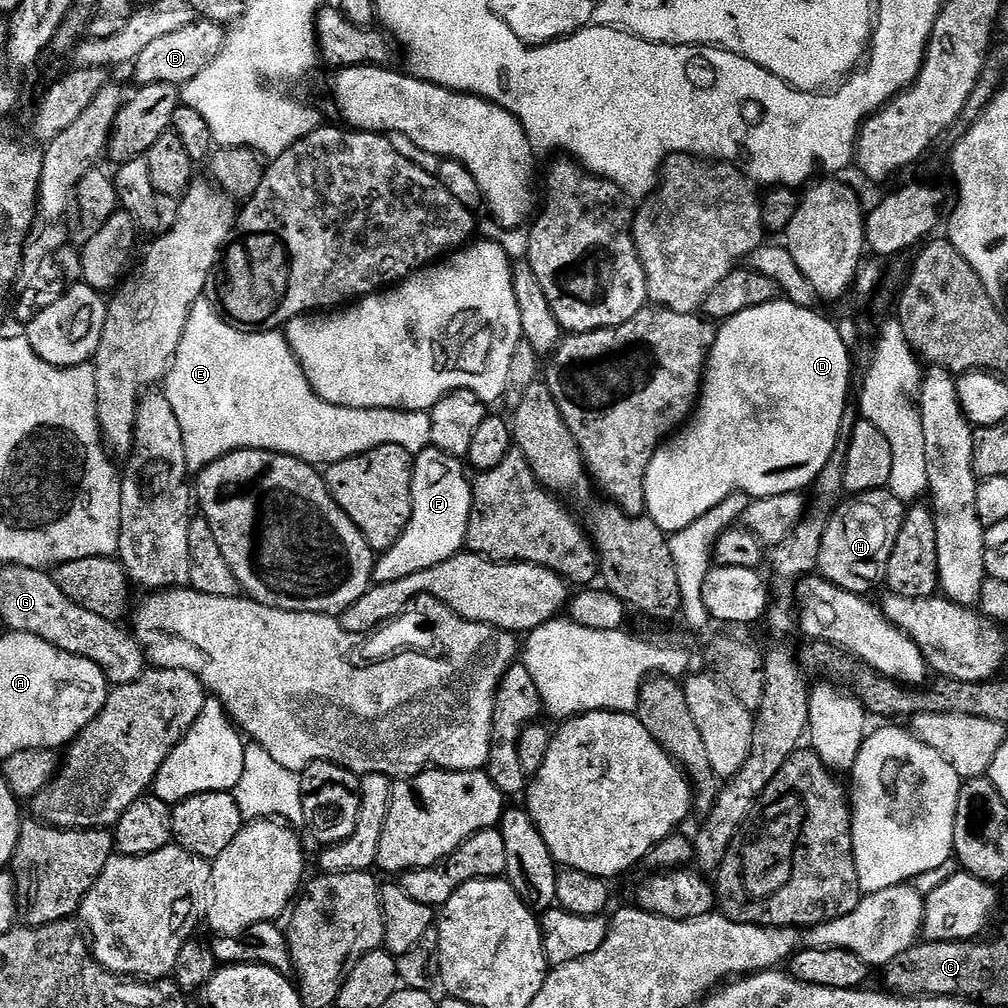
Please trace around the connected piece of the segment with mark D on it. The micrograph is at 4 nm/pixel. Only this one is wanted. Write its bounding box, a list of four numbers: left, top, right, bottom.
[644,298,852,534]

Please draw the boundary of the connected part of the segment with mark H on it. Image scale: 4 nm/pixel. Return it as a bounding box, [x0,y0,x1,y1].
[816,488,906,592]

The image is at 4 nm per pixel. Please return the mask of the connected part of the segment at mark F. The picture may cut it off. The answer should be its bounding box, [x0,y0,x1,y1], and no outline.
[372,446,473,584]

